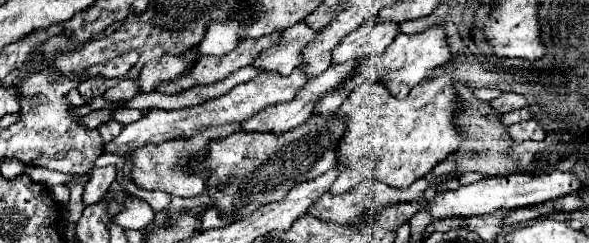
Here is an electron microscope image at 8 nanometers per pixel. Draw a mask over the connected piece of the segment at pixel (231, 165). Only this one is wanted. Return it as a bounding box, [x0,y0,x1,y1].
[203,115,341,221]

